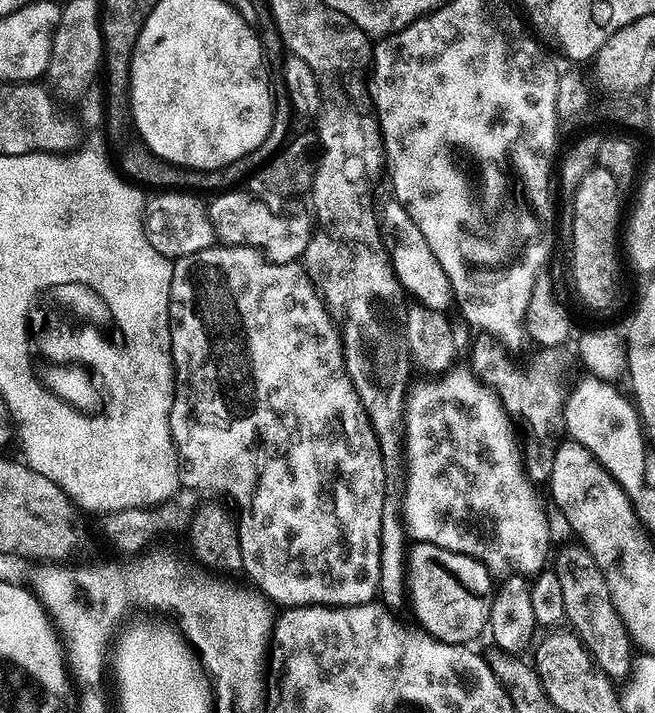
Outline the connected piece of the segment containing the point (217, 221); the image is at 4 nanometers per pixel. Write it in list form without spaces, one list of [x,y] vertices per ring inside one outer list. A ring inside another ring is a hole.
[[[225,190],[211,198],[208,214],[221,245],[259,248],[268,259],[291,264],[303,257],[312,240],[314,220],[311,215],[283,216],[268,205],[271,203],[267,199],[247,190]]]

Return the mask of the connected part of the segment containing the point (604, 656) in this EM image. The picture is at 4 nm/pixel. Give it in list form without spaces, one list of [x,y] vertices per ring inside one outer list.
[[[593,557],[588,559],[587,564],[582,564],[576,568],[573,573],[574,580],[570,581],[569,578],[563,579],[563,600],[564,600],[564,614],[565,619],[568,622],[572,622],[572,625],[580,634],[581,639],[591,648],[593,659],[599,665],[601,669],[608,676],[618,680],[620,676],[624,677],[631,671],[632,643],[631,635],[628,633],[628,628],[624,624],[624,620],[621,618],[616,610],[616,606],[612,600],[611,583],[609,579],[597,566]]]

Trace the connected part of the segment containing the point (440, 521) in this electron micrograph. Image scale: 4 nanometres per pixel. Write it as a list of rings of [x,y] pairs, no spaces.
[[[453,366],[439,373],[435,378],[424,378],[411,385],[408,389],[408,398],[404,402],[404,508],[402,507],[402,523],[407,535],[413,541],[421,544],[442,546],[446,550],[454,550],[458,554],[466,554],[470,558],[480,560],[488,565],[489,569],[496,570],[499,564],[513,568],[513,573],[524,578],[532,578],[549,567],[548,555],[552,552],[552,524],[548,521],[548,508],[540,497],[537,481],[530,475],[526,467],[526,455],[520,449],[520,440],[516,437],[516,428],[513,417],[504,406],[503,400],[489,385],[485,384],[471,367],[459,368]]]

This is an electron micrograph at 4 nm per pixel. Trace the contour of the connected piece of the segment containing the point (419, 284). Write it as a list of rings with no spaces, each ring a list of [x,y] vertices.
[[[389,202],[385,208],[384,205],[382,208],[382,228],[386,233],[388,257],[394,266],[394,272],[401,288],[411,299],[413,296],[418,303],[425,304],[429,308],[427,309],[429,313],[447,313],[446,310],[451,304],[453,307],[454,297],[450,282],[446,278],[446,270],[442,270],[438,258],[434,258],[434,250],[430,250],[430,242],[426,242],[422,230],[414,226],[410,214],[406,214],[401,204]]]

